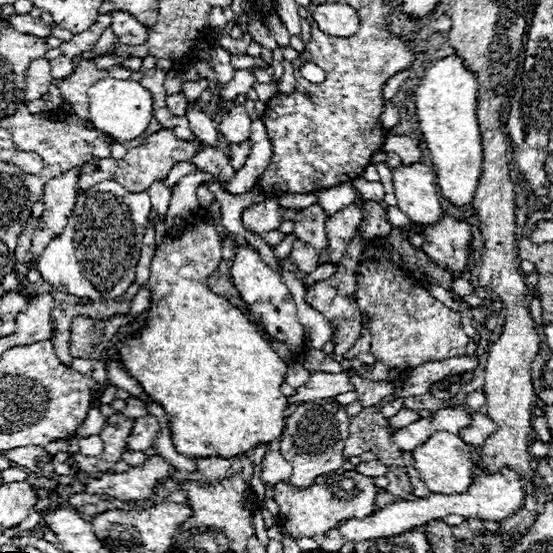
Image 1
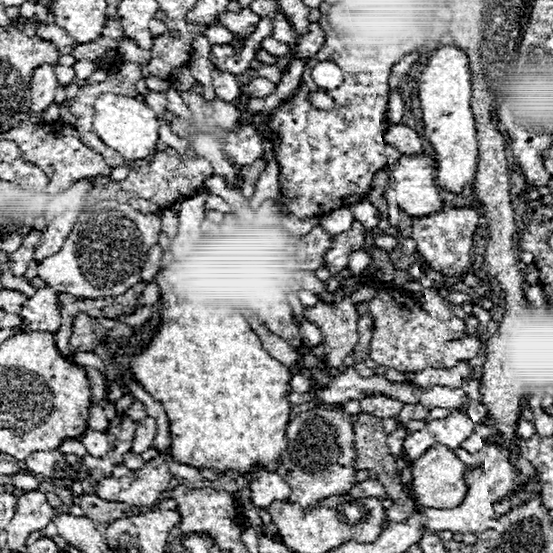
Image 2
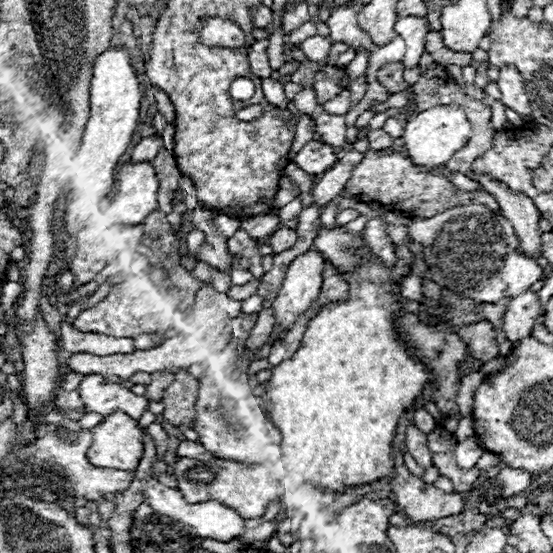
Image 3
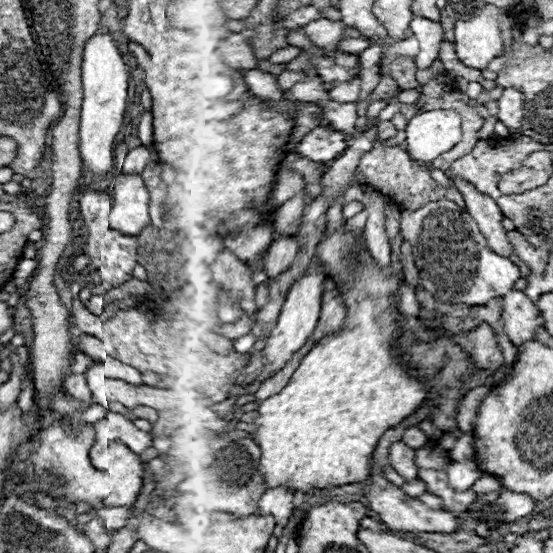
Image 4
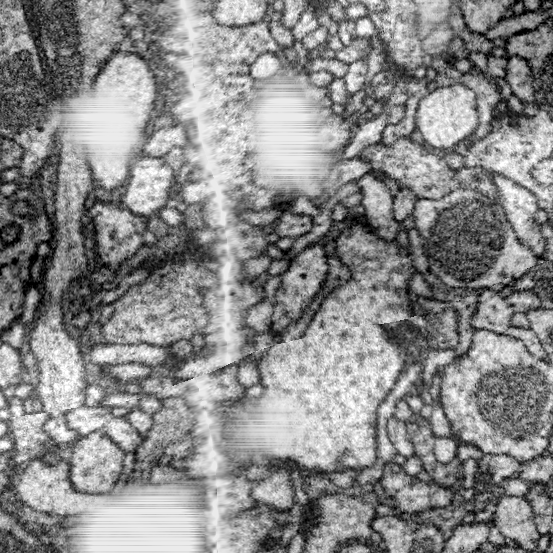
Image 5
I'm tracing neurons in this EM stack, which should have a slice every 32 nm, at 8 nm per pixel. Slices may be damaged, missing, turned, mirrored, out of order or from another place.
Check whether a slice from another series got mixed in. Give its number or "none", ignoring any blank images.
none

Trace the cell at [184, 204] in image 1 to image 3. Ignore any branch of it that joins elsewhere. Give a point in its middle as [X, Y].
[374, 233]

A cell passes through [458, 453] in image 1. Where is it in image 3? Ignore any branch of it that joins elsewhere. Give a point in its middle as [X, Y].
[117, 443]

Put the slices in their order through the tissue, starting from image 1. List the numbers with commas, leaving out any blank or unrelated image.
1, 5, 2, 4, 3

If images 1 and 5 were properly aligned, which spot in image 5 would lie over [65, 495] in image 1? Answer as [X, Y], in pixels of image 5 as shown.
[465, 511]

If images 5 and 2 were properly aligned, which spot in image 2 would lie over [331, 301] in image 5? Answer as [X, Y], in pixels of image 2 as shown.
[236, 319]

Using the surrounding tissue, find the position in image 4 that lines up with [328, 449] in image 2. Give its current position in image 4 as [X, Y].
[222, 468]

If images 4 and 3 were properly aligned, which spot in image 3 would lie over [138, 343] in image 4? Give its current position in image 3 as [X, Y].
[131, 310]

